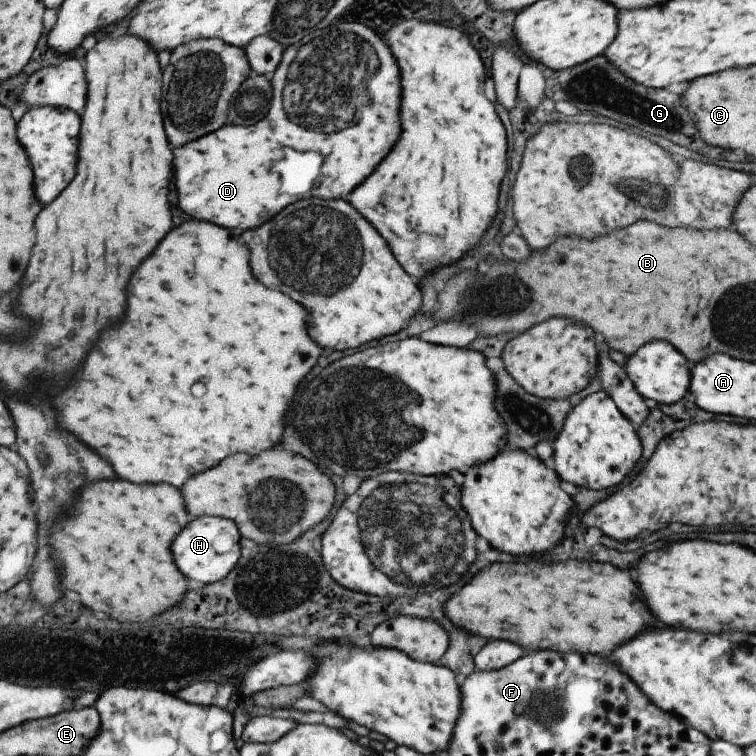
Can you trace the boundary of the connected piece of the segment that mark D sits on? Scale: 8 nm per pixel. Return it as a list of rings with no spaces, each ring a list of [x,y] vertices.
[[[349,22],[349,30],[347,30],[347,26],[337,28],[337,26],[328,25],[323,30],[312,30],[311,36],[305,36],[303,40],[290,45],[284,47],[277,68],[269,76],[272,97],[263,120],[259,120],[253,126],[237,126],[228,122],[219,130],[215,130],[207,136],[200,136],[173,150],[173,186],[177,192],[177,204],[187,216],[191,216],[195,220],[219,224],[221,228],[227,228],[227,230],[233,230],[233,228],[247,230],[247,228],[257,228],[259,224],[269,220],[273,214],[277,214],[281,208],[285,208],[287,204],[291,204],[295,200],[301,200],[301,198],[313,198],[313,196],[315,198],[345,198],[359,182],[363,182],[363,178],[373,170],[373,166],[389,152],[389,148],[397,140],[397,136],[399,136],[399,118],[397,118],[399,70],[397,70],[397,64],[395,64],[391,52],[387,50],[387,46],[379,40],[379,36],[373,30],[369,30],[367,26],[357,24],[357,22]]]

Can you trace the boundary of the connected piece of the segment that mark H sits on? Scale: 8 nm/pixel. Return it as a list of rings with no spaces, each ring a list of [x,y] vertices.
[[[212,516],[192,518],[171,543],[171,557],[187,580],[211,584],[227,576],[237,564],[241,552],[239,540],[241,536],[232,520]]]

